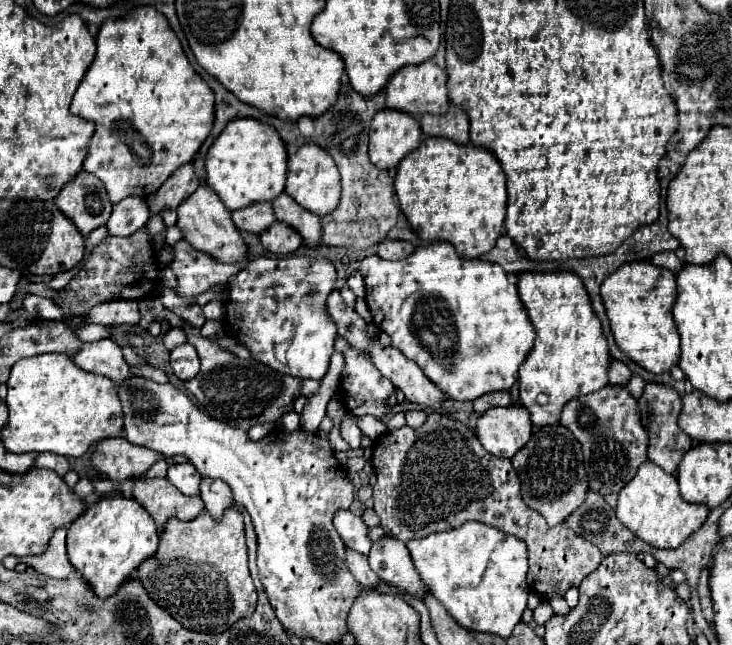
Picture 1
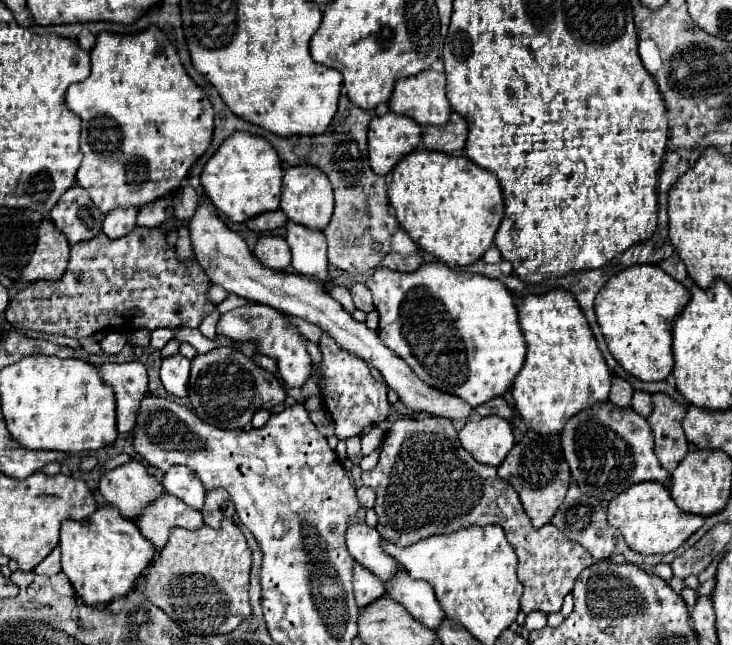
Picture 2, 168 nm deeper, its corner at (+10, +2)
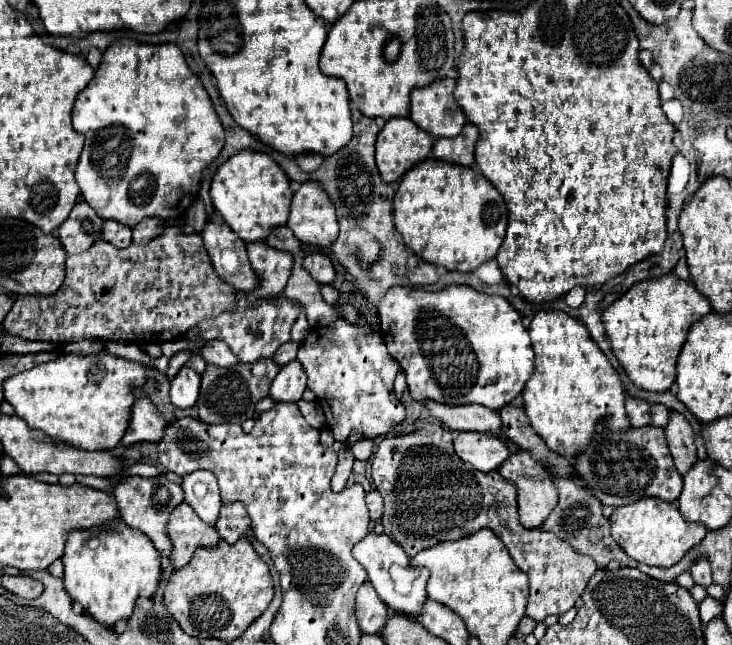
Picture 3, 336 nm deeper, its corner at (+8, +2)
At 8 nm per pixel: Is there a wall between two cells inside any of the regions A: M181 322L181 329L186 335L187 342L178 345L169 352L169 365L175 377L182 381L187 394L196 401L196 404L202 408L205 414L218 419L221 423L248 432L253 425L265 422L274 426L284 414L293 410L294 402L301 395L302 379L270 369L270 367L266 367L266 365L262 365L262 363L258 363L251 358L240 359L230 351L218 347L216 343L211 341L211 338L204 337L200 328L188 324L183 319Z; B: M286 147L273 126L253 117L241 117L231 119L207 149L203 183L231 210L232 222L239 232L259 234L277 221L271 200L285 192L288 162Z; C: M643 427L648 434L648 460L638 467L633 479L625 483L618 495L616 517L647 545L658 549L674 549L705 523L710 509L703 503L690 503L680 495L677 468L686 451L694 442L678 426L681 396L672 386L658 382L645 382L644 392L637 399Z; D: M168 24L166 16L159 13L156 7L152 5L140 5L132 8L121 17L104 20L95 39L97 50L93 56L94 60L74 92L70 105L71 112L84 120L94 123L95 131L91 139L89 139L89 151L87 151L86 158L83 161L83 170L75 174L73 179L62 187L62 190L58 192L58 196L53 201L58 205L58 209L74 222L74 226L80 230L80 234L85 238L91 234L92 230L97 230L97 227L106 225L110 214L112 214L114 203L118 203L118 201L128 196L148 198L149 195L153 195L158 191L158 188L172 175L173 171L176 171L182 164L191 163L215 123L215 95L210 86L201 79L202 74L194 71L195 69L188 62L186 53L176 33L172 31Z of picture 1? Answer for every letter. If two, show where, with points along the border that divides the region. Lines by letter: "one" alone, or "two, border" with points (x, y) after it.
A: two, border (187, 342), (195, 349), (200, 366), (196, 374), (182, 381)
B: two, border (270, 202), (256, 201), (231, 211)
C: two, border (648, 459), (664, 470), (675, 474)
D: two, border (83, 170), (88, 170), (99, 180), (112, 204)

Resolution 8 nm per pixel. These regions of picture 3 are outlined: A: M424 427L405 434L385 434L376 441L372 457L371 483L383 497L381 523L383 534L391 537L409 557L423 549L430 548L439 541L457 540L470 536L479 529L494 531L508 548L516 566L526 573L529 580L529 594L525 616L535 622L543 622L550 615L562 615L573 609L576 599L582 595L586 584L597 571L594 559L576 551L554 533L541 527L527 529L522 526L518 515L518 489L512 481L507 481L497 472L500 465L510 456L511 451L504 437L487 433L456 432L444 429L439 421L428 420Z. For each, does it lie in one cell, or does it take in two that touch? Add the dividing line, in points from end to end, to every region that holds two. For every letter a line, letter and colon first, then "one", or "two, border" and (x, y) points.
A: two, border (454, 435), (452, 438), (453, 450), (462, 459), (484, 472), (496, 470)

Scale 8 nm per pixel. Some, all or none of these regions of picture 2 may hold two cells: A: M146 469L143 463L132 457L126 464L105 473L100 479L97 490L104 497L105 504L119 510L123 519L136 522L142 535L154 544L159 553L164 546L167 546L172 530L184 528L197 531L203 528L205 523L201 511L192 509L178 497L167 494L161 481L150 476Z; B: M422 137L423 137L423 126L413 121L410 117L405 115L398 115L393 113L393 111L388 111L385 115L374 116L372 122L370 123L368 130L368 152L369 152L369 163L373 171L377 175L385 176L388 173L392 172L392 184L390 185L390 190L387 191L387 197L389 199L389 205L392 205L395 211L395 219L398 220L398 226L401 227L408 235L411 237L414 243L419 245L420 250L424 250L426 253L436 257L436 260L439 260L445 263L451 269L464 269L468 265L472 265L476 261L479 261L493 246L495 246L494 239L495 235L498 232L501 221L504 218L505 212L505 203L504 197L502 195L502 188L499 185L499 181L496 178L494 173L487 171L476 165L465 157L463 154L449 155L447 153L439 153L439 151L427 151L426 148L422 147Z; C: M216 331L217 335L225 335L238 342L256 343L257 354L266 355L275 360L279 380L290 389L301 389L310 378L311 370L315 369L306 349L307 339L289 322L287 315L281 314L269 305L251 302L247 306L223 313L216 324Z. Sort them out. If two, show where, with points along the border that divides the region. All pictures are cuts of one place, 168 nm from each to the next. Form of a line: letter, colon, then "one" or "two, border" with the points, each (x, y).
A: two, border (166, 494), (154, 500), (139, 515), (136, 521)
B: two, border (421, 147), (407, 154), (392, 171)
C: one

